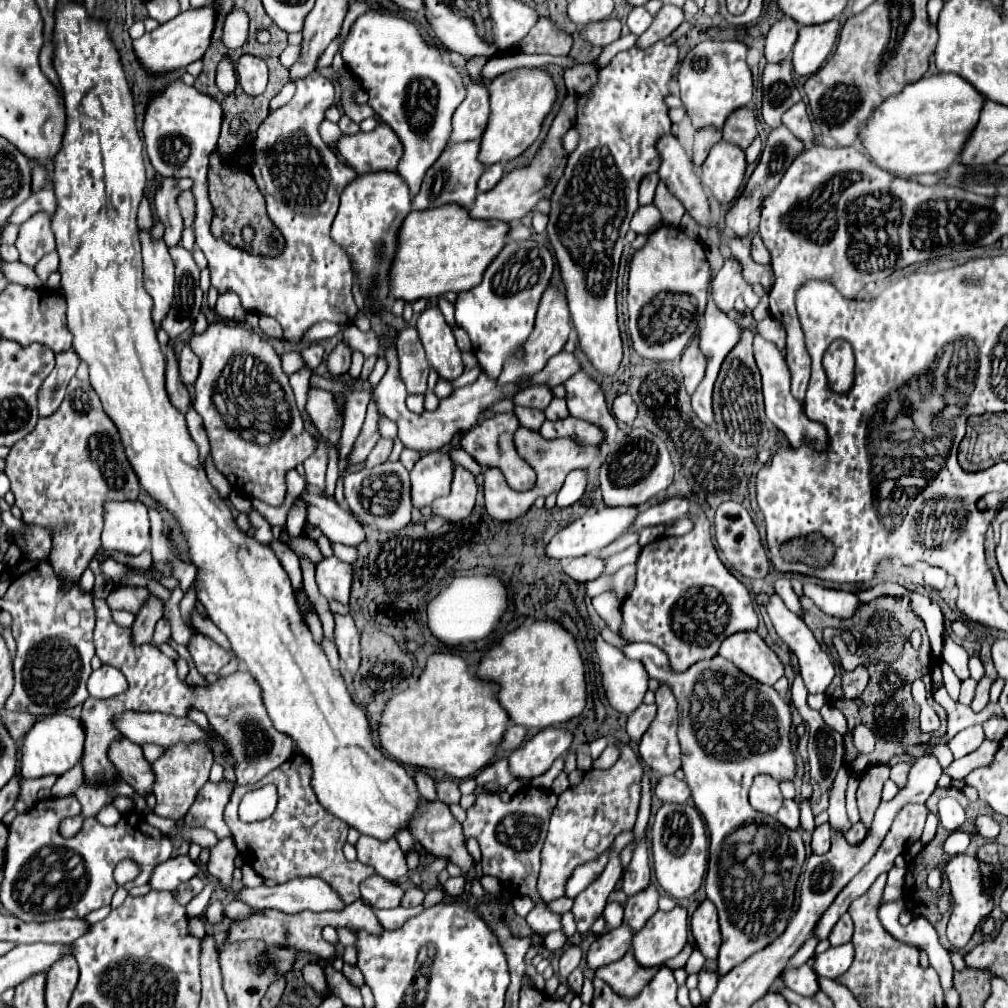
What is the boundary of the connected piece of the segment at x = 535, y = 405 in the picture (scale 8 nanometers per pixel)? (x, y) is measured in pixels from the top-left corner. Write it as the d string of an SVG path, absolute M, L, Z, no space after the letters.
M534 385L530 389L520 391L512 401L514 401L514 405L520 405L520 407L544 411L548 407L548 403L552 401L552 393L550 393L550 387L546 387L546 385Z

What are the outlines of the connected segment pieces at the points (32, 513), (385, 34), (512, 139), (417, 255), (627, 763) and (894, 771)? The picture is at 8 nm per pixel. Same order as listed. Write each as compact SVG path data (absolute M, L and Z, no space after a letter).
M72 379L66 391L66 399L46 419L40 419L36 429L20 439L6 459L6 475L12 483L12 493L16 495L16 505L22 511L22 519L30 525L40 525L52 531L54 543L52 553L48 557L54 573L64 591L74 587L82 573L86 571L90 559L100 551L100 533L102 533L102 505L104 501L128 501L136 499L140 491L138 477L126 459L126 451L122 447L122 439L114 421L108 419L106 411L102 411L100 399L90 383L80 379Z
M368 11L356 19L342 45L342 57L370 95L370 107L374 107L376 115L400 137L404 155L398 173L408 183L410 195L418 195L424 173L450 139L452 115L466 97L460 73L450 63L442 61L438 47L428 45L418 35L414 23L400 15L376 11Z
M524 67L524 69L512 69L508 73L502 73L488 85L488 91L490 91L492 113L486 131L482 135L480 161L484 165L494 165L518 157L536 141L546 115L552 111L556 103L558 91L552 75L538 67L532 69Z
M446 203L446 207L412 211L400 229L398 255L390 271L390 295L394 299L416 301L420 297L438 297L442 293L468 291L482 281L486 267L508 241L510 223L494 223L470 217L466 207Z
M620 743L618 761L604 771L590 769L582 783L566 789L558 797L558 805L550 819L550 831L542 849L542 869L538 877L538 895L544 901L554 901L564 895L564 883L570 877L572 869L580 863L596 859L622 831L632 831L642 795L642 765L636 753Z
M910 756L910 759L906 763L899 763L890 769L890 779L894 781L899 788L904 787L908 773L910 771L910 767L916 761L915 756Z

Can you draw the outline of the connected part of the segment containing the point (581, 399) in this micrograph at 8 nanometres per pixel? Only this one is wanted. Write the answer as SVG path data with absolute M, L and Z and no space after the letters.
M578 371L564 383L564 387L570 415L576 419L586 419L596 427L602 427L602 431L606 431L606 443L598 443L598 449L606 457L614 455L618 447L618 425L608 411L604 393L600 391L598 383L592 381L584 371Z

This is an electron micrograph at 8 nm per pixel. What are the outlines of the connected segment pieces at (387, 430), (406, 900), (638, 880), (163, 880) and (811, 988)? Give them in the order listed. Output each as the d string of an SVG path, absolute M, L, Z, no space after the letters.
M384 416L379 419L378 430L382 438L393 439L398 435L396 424Z
M410 887L406 889L404 897L402 897L402 907L414 907L414 905L420 905L424 901L424 891L420 887Z
M646 839L640 841L640 845L634 851L632 863L624 875L624 887L622 891L628 897L634 897L638 891L644 891L650 885L650 863L648 863L648 847Z
M188 855L170 857L166 863L160 863L150 875L150 889L152 891L174 891L180 883L198 875L198 865Z
M802 965L798 969L786 971L786 975L782 975L782 979L784 979L788 989L792 989L798 995L804 995L804 997L816 995L820 991L818 975L814 975L814 971L808 965Z

